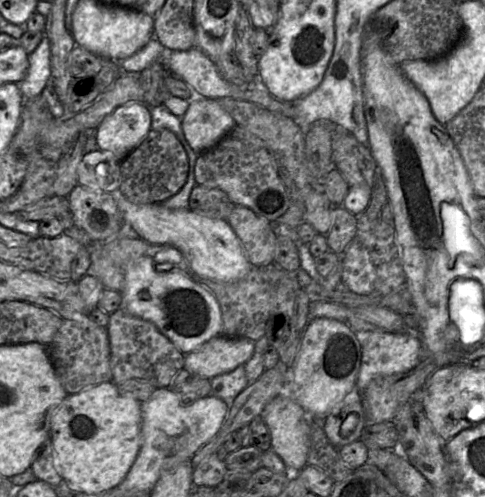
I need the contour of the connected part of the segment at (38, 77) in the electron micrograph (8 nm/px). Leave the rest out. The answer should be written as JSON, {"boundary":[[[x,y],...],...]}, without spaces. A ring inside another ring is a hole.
{"boundary":[[[47,35],[29,55],[29,68],[26,77],[17,85],[24,99],[33,99],[42,93],[51,78],[51,52]]]}

